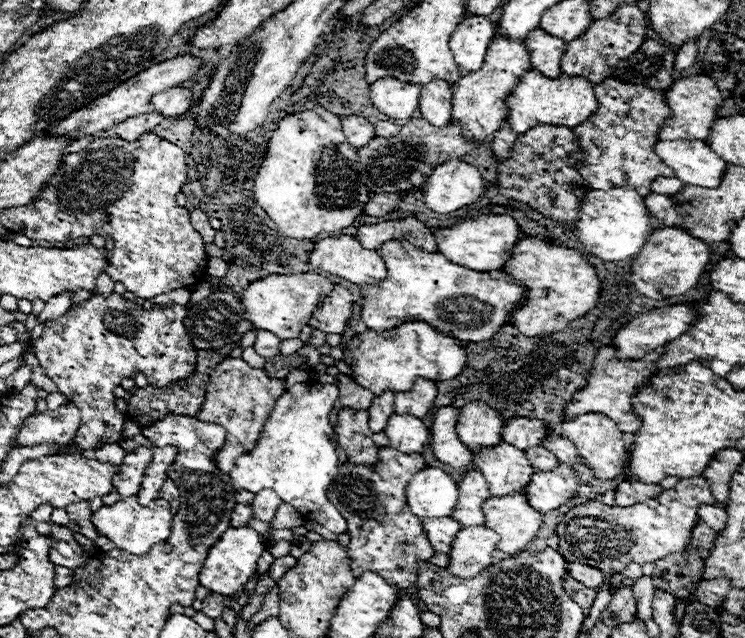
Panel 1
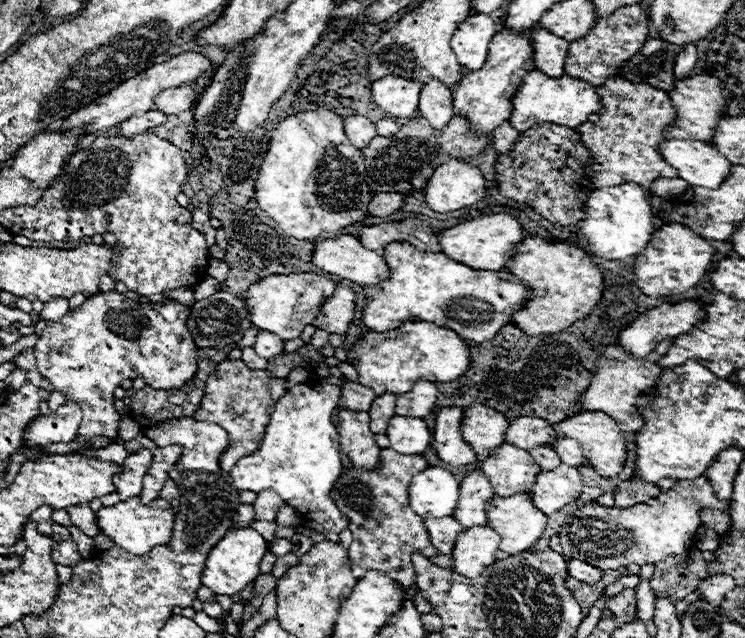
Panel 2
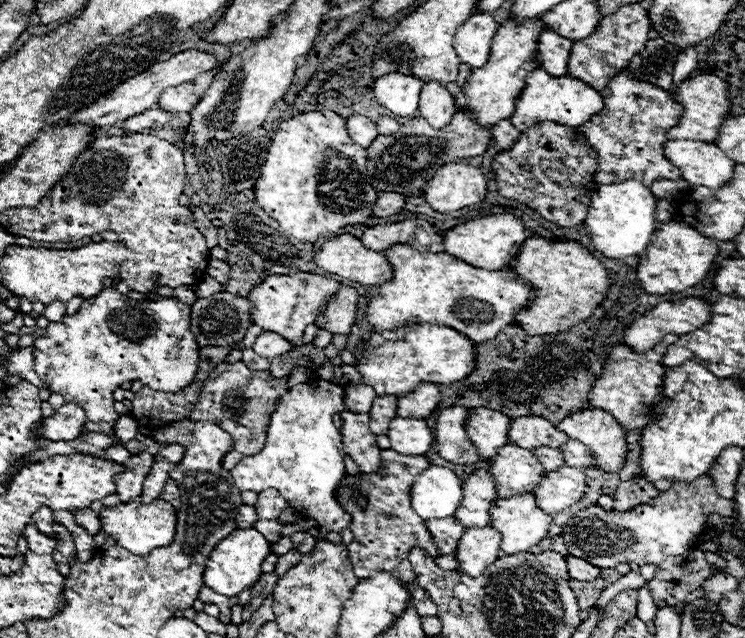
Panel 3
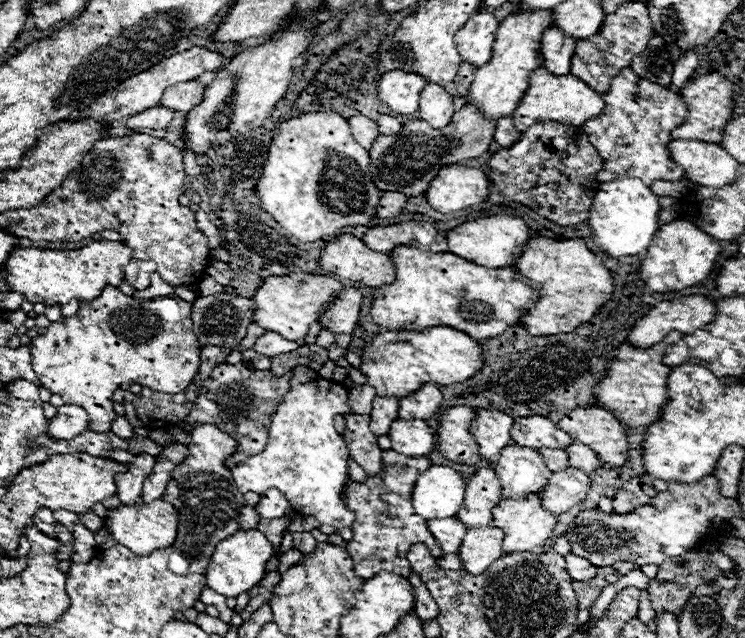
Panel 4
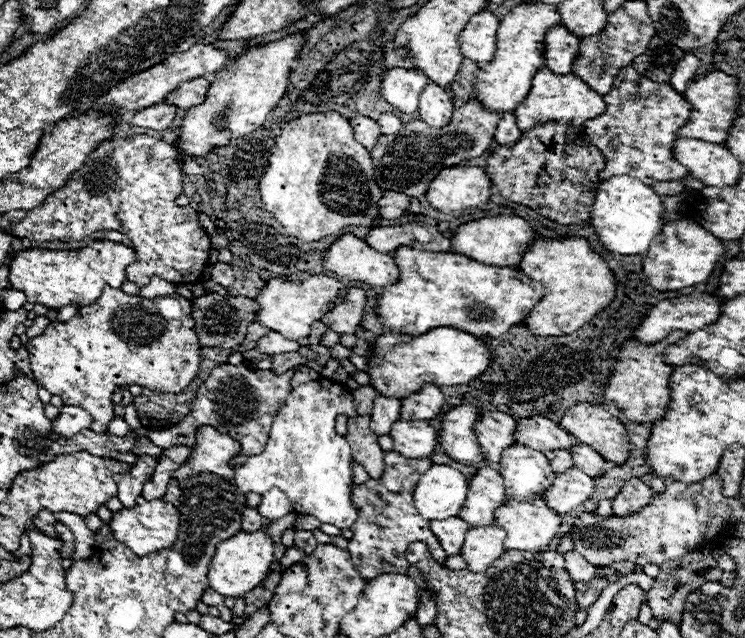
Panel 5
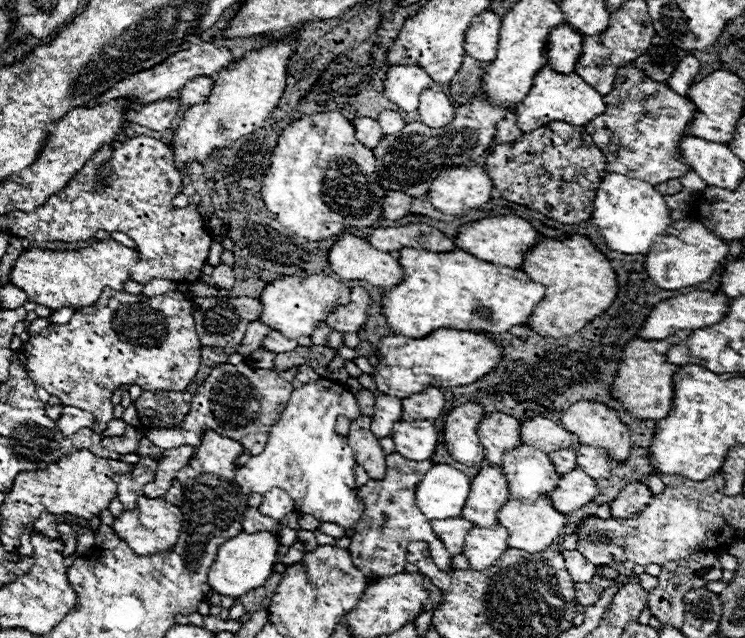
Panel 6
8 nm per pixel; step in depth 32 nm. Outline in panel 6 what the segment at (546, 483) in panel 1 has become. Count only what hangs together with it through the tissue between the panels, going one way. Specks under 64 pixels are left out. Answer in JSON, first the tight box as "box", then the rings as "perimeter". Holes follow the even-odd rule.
{"box":[550,468,598,514],"perimeter":[[[580,468],[570,470],[562,476],[558,488],[550,492],[552,506],[560,510],[562,514],[570,514],[588,502],[592,502],[598,496],[596,480],[592,480],[588,474],[584,474]]]}

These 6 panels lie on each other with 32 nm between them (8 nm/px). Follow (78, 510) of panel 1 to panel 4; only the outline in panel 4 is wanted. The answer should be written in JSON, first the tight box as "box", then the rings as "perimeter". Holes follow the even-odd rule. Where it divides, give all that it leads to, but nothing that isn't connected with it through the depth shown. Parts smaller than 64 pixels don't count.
{"box":[80,512,102,532],"perimeter":[[[86,512],[86,514],[80,514],[80,520],[84,522],[84,526],[90,530],[90,532],[98,532],[102,528],[102,518],[96,516],[94,512]]]}

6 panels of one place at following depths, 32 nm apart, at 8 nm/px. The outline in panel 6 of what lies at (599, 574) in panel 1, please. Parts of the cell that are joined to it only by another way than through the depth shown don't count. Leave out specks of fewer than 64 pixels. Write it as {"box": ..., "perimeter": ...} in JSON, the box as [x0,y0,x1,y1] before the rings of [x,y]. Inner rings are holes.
{"box":[562,550,594,582],"perimeter":[[[562,550],[566,568],[574,582],[590,582],[594,578],[594,564],[590,564],[578,550]]]}

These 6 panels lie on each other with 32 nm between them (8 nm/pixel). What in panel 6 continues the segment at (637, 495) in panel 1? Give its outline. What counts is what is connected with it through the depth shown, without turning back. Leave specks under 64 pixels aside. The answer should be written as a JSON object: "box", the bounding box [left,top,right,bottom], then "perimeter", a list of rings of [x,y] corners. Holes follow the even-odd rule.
{"box":[610,482,652,518],"perimeter":[[[632,482],[628,484],[618,496],[616,500],[610,504],[610,510],[612,510],[612,518],[634,518],[638,516],[646,504],[650,502],[652,498],[652,492],[642,484],[642,482]]]}

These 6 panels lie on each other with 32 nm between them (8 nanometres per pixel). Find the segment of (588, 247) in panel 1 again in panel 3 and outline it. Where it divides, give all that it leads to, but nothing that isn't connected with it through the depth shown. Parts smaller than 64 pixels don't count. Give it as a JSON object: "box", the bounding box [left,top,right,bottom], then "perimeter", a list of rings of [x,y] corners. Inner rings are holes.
{"box":[584,180,656,260],"perimeter":[[[638,180],[604,184],[594,192],[584,224],[594,248],[606,258],[618,260],[626,256],[640,256],[646,252],[650,238],[656,232],[656,196]]]}

